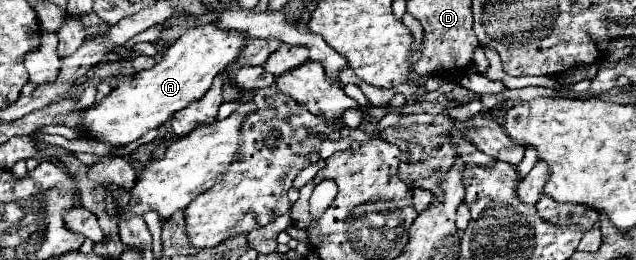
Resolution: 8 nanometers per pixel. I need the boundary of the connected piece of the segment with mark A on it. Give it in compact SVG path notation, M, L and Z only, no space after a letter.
M217 22L187 30L167 48L161 62L123 78L101 104L93 104L87 110L87 118L83 118L81 132L89 132L111 146L127 146L139 140L147 130L161 126L171 114L199 100L211 88L213 78L239 60L245 44L247 36L243 32L225 30Z

